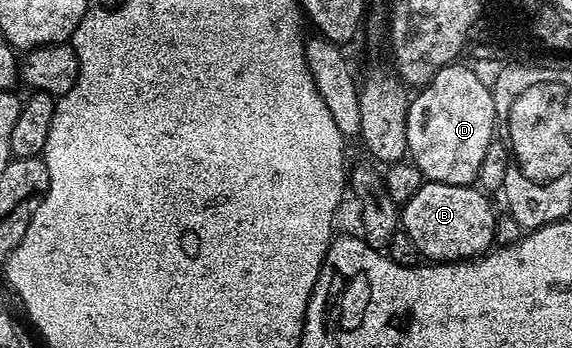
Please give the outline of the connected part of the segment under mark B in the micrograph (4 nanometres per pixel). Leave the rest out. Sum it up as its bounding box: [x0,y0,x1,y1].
[402,182,497,263]

